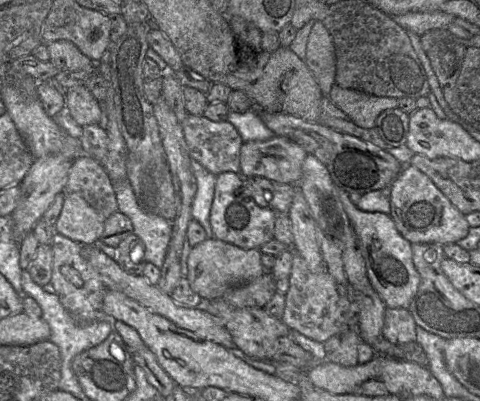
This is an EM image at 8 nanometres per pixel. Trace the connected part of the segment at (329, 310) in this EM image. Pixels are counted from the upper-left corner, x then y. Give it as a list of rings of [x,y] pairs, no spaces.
[[[289,246],[287,250],[292,251],[294,256],[281,320],[290,329],[298,331],[303,336],[325,343],[331,337],[350,328],[348,312],[353,299],[352,291],[349,287],[339,285],[328,271],[311,272],[296,249]]]

